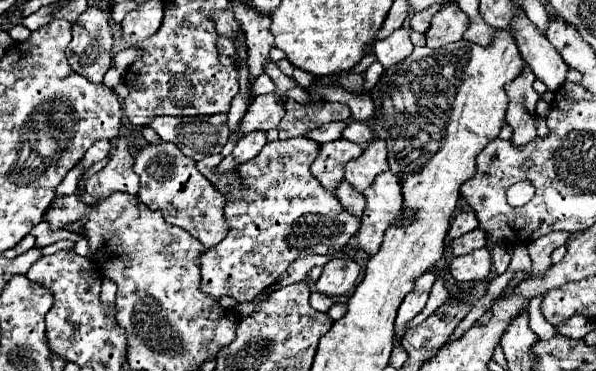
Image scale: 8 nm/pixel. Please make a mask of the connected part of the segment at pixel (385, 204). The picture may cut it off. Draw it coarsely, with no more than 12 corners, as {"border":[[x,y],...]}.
{"border":[[379,173],[363,191],[367,207],[357,233],[359,249],[375,255],[403,215],[401,181]]}

